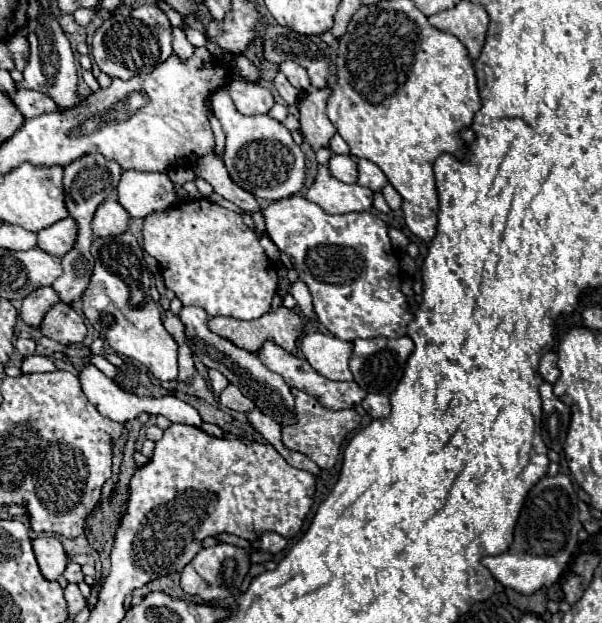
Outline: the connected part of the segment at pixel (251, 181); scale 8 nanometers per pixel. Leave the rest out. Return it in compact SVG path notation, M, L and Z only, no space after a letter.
M219 87L213 93L211 103L227 135L223 161L231 179L245 191L267 201L277 201L295 195L303 187L305 157L299 145L291 139L289 129L285 129L279 121L271 119L269 115L253 115L253 117L239 115L229 97L227 87Z

